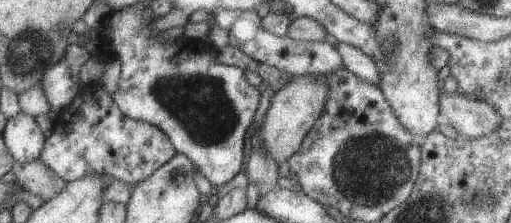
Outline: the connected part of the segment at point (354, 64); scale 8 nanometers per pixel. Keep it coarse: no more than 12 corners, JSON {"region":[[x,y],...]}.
{"region":[[344,41],[335,43],[346,68],[379,86],[381,70],[372,55]]}

